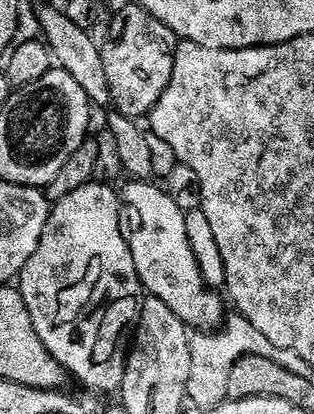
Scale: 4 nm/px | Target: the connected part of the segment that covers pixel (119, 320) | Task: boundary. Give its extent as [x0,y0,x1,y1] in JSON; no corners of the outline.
[19,180,143,394]

